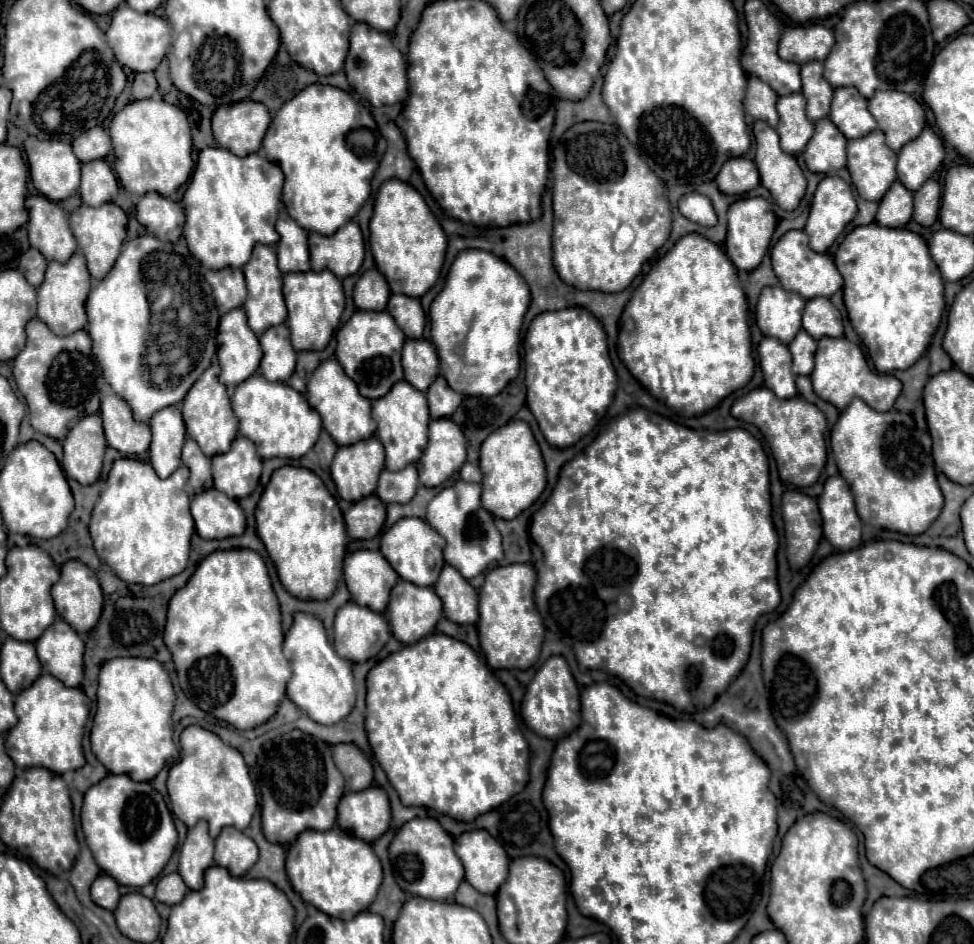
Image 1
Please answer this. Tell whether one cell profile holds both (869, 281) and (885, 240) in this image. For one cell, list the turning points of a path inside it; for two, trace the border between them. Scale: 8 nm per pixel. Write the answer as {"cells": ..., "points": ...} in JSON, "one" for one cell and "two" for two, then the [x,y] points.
{"cells":"one","points":[[862,278],[871,260]]}

